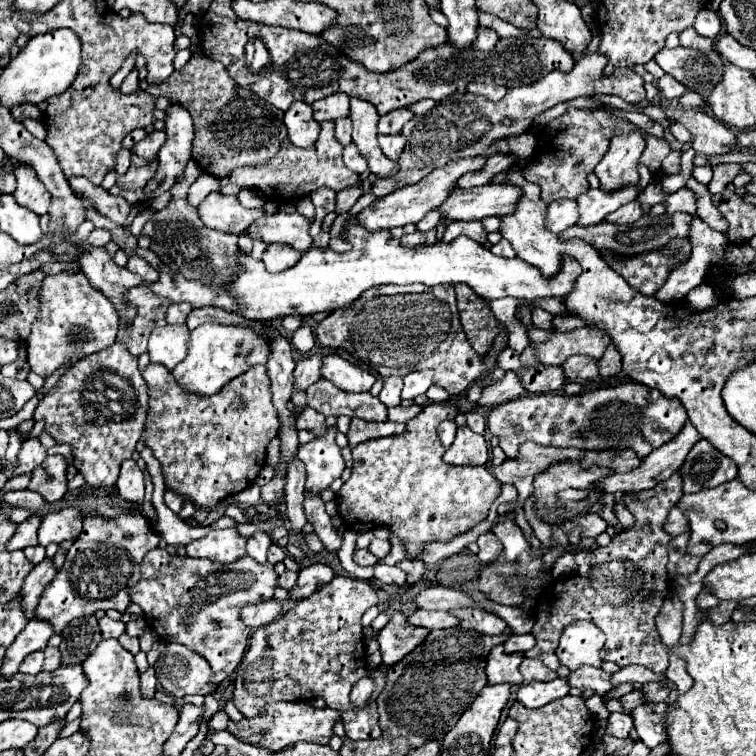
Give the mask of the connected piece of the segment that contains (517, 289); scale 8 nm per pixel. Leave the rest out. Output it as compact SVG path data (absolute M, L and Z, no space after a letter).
M352 222L340 234L344 242L352 248L348 252L334 252L330 246L326 248L312 248L312 252L302 254L298 264L282 272L268 272L262 260L256 260L248 252L238 252L238 272L234 280L216 288L214 284L204 284L202 280L188 280L180 272L160 272L160 280L156 282L142 282L140 286L150 288L154 294L164 296L172 302L188 302L194 308L202 306L216 306L226 312L240 314L248 320L274 320L284 318L288 314L310 316L324 310L336 310L352 304L362 292L372 286L382 284L468 284L478 296L486 300L514 296L522 300L536 300L546 296L566 296L572 290L574 278L580 274L580 264L574 260L564 260L556 278L544 278L538 268L522 262L520 258L500 258L494 256L488 248L472 242L468 236L458 236L450 244L436 242L436 244L422 244L406 248L398 240L390 236L388 230L370 232L362 224Z

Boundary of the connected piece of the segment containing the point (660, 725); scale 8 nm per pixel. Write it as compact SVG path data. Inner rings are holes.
M644 704L644 706L638 706L632 710L634 728L636 728L640 740L648 748L654 748L666 740L664 708L666 708L666 704ZM642 710L644 710L644 714L642 714Z

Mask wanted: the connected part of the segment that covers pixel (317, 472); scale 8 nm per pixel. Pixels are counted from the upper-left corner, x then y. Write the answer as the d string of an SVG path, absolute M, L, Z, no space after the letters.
M328 426L324 436L314 438L308 444L300 444L298 448L298 460L304 464L306 470L306 492L308 494L320 494L340 478L344 470L344 458L340 454L340 446L336 444L336 426Z

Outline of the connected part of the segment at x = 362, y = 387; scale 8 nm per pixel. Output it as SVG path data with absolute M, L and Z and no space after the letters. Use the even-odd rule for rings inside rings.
M328 354L324 358L322 378L330 380L344 392L368 392L376 380L374 374L358 368L340 354Z

